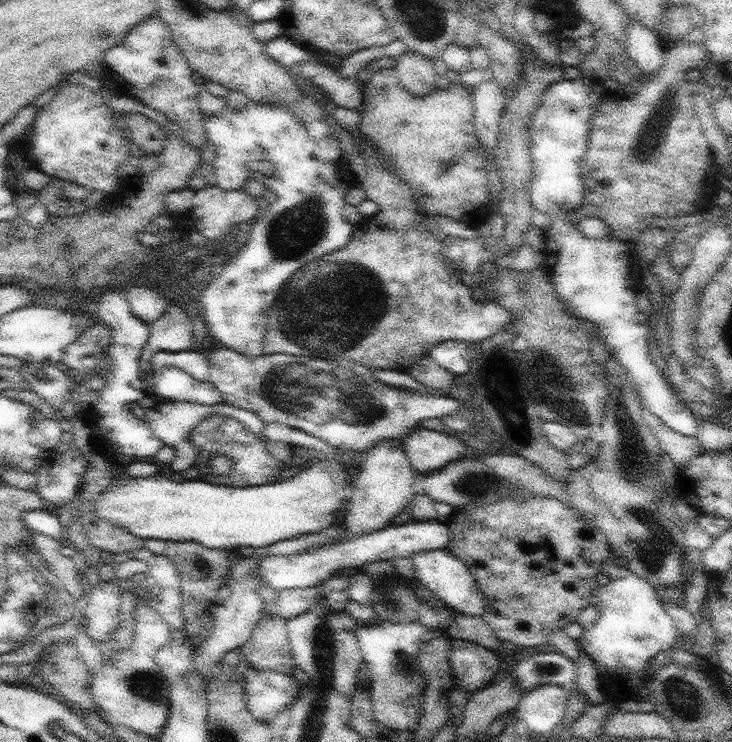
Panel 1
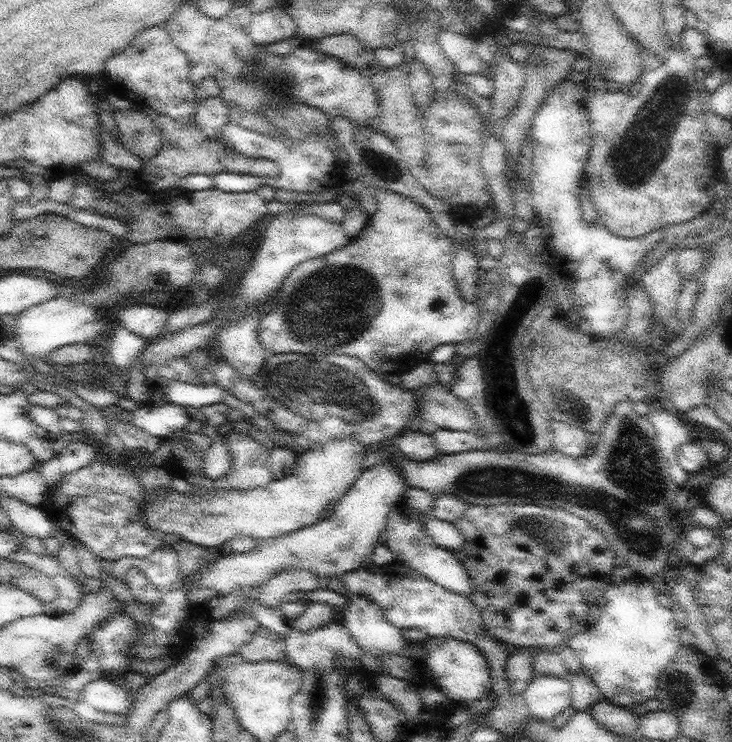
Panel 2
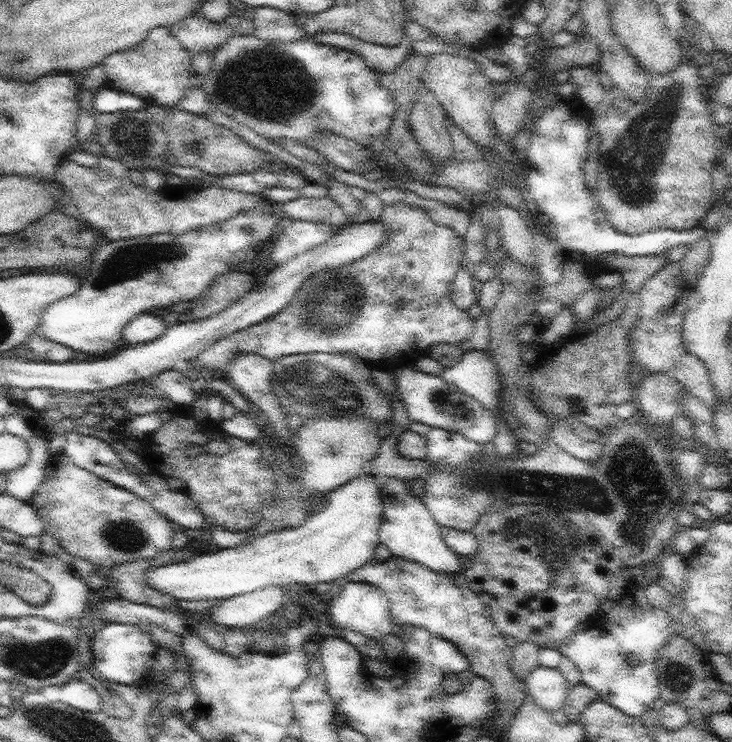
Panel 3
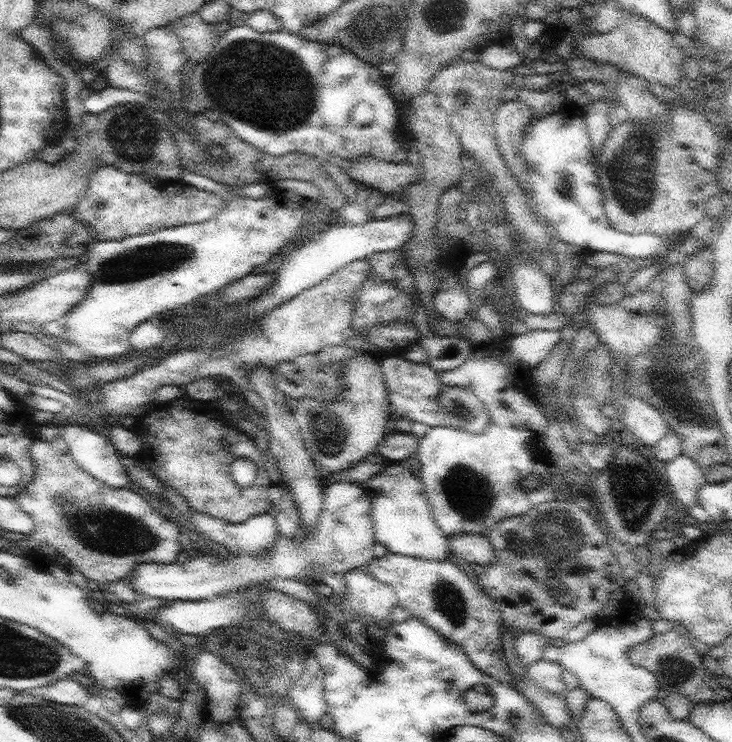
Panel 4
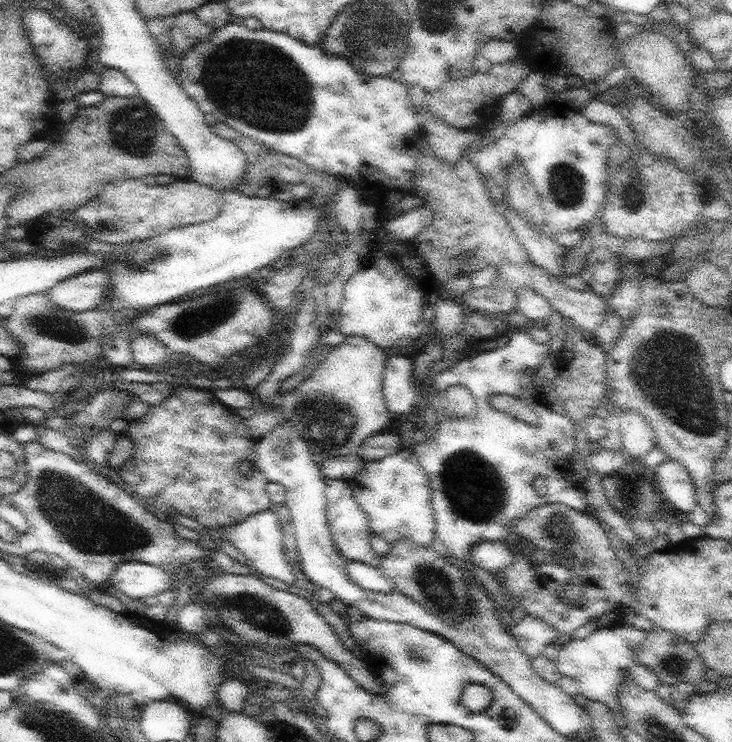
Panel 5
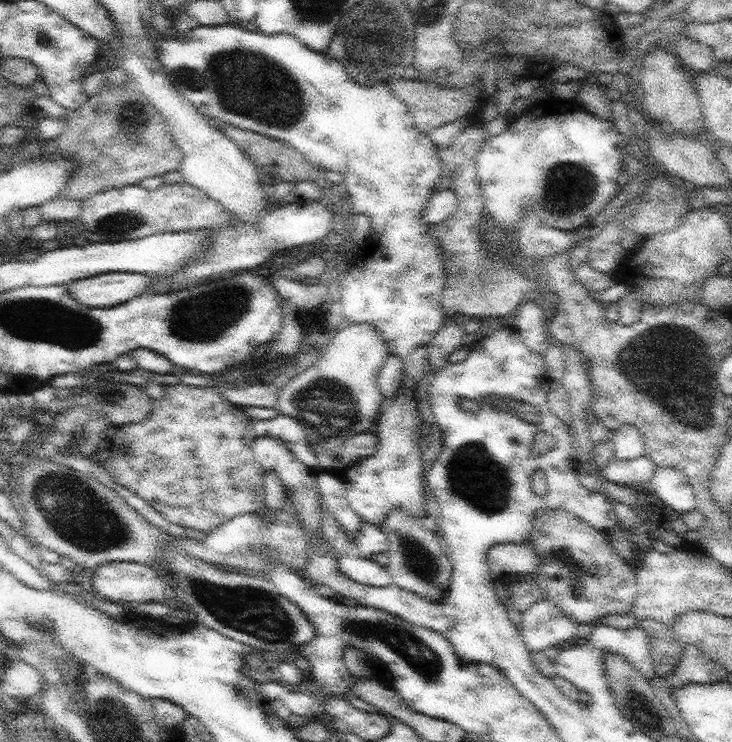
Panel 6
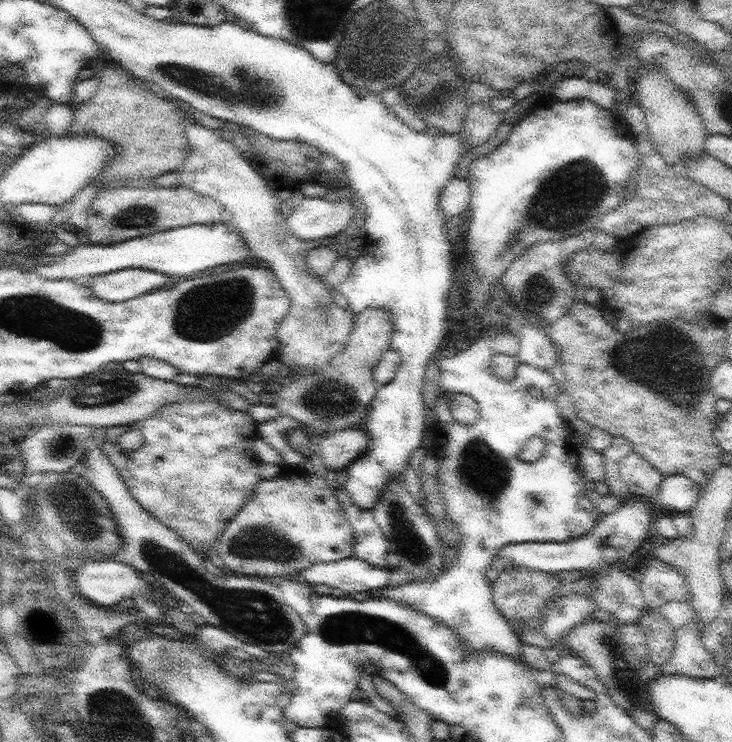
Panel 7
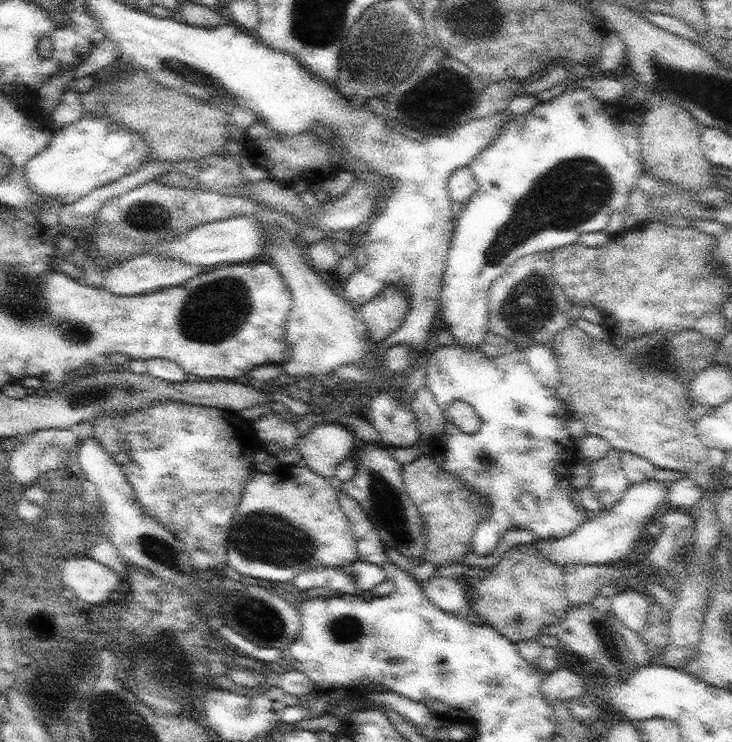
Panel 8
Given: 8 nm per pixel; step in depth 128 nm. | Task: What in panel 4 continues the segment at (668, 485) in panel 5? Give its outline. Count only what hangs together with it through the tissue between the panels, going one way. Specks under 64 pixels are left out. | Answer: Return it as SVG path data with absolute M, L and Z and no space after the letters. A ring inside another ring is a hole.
M678 455L668 462L668 480L674 488L674 494L689 510L698 502L698 493L706 486L705 470L694 458Z

